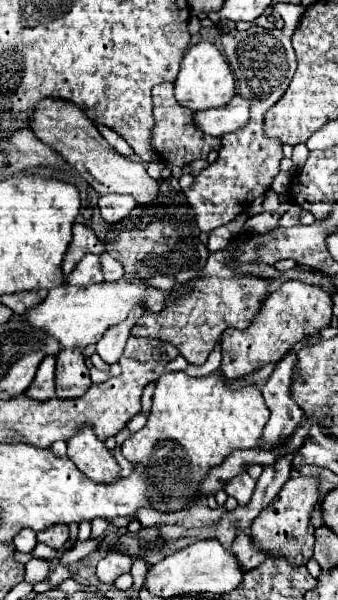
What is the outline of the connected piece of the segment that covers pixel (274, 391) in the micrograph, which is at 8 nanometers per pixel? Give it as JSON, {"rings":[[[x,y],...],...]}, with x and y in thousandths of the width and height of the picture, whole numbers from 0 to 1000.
{"rings":[[[855,588],[837,602],[814,608],[802,628],[772,645],[784,675],[802,685],[802,695],[778,715],[778,738],[766,742],[772,748],[814,748],[843,742],[843,735],[896,705],[896,685],[855,658],[873,605],[879,605],[879,592]]]}

